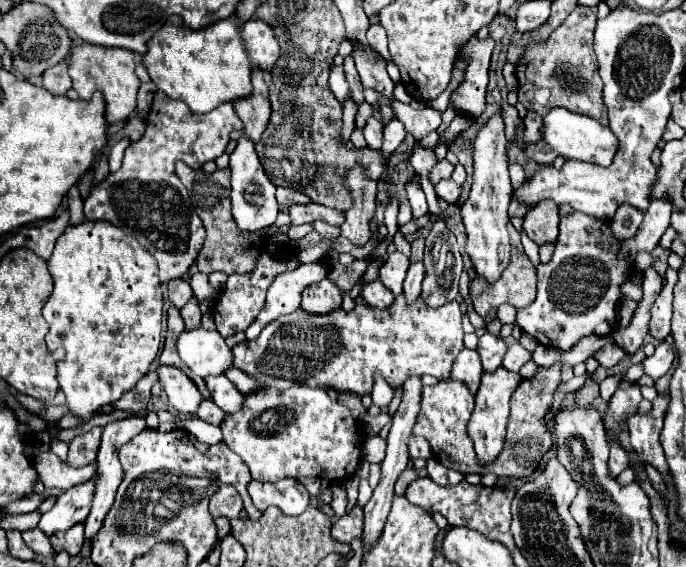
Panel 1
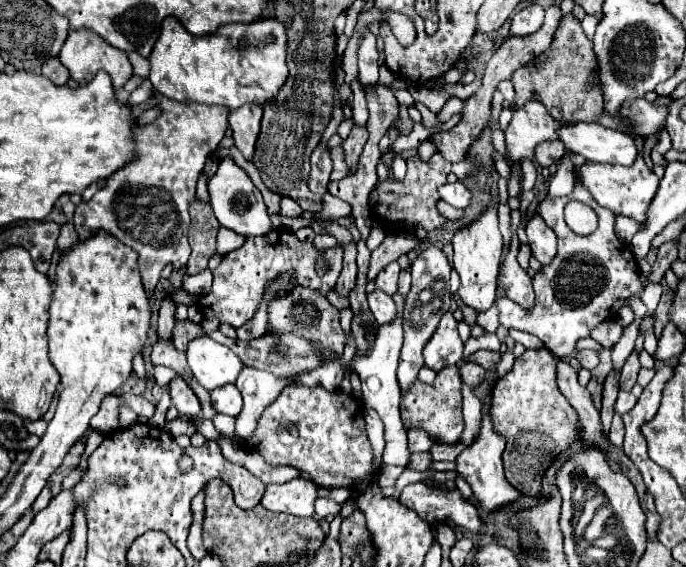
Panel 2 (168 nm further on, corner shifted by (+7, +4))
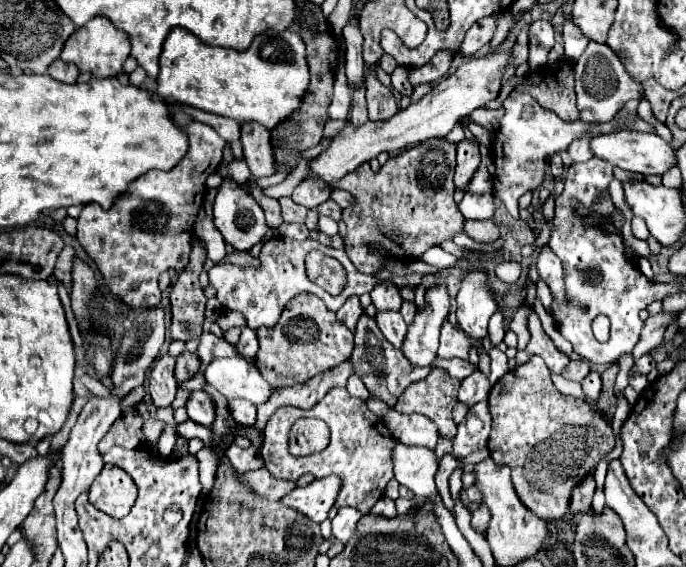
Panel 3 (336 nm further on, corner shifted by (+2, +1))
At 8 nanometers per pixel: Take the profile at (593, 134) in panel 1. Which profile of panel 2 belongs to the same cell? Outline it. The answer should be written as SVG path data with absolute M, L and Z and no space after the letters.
M593 122L561 128L559 138L567 150L585 156L591 162L631 166L639 154L635 140L629 134Z

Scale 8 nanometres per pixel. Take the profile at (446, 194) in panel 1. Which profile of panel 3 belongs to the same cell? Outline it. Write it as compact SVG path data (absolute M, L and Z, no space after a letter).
M466 193L464 199L458 203L460 213L466 219L492 219L494 215L494 203L492 203L492 193Z

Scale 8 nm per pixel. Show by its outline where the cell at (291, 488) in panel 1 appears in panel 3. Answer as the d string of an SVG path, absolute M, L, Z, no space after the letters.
M338 477L314 479L306 487L296 487L288 495L284 495L280 501L284 503L284 507L290 507L310 517L314 523L322 523L328 517L328 511L332 509L336 501L338 489L340 489Z

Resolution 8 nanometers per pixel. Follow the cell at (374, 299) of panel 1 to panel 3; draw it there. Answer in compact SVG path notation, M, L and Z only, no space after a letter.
M380 311L376 315L376 323L380 327L380 331L384 333L384 337L396 347L402 347L402 341L406 337L406 323L400 311Z

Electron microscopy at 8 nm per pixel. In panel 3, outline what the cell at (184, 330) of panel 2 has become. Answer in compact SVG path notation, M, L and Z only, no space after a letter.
M184 351L182 355L178 355L178 361L176 361L176 381L178 385L184 381L184 379L190 379L198 373L200 369L200 359L198 359L198 353L190 353L190 351Z

